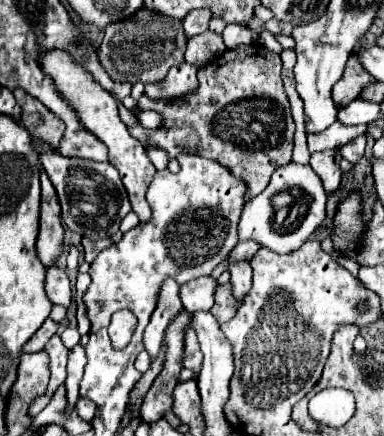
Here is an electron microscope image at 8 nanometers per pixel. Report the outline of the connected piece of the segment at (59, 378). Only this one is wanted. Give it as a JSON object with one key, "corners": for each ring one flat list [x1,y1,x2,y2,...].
{"corners":[[55,334,55,336,49,340,49,344,45,346,45,352,47,352,49,358,51,358,51,364,49,364,49,368,51,368,51,380,49,380,49,386,47,386,45,396,41,396,41,398,37,398,37,400,33,402,33,410,43,410,43,408,49,404,49,400,53,398,53,392,57,390,57,386,63,384,67,376,66,366,69,350,65,347,65,344,61,342,61,336]]}

